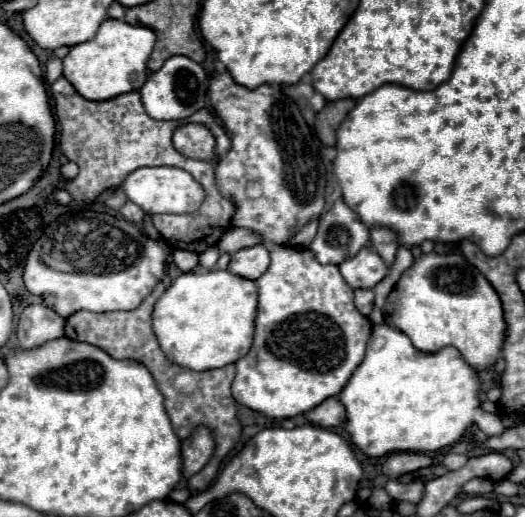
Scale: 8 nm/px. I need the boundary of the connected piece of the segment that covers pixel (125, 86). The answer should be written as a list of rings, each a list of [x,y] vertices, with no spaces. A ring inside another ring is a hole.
[[[105,19],[91,41],[73,45],[63,59],[63,77],[91,101],[105,101],[121,93],[137,91],[147,79],[147,59],[155,45],[155,33],[149,27],[133,27],[119,19]]]

